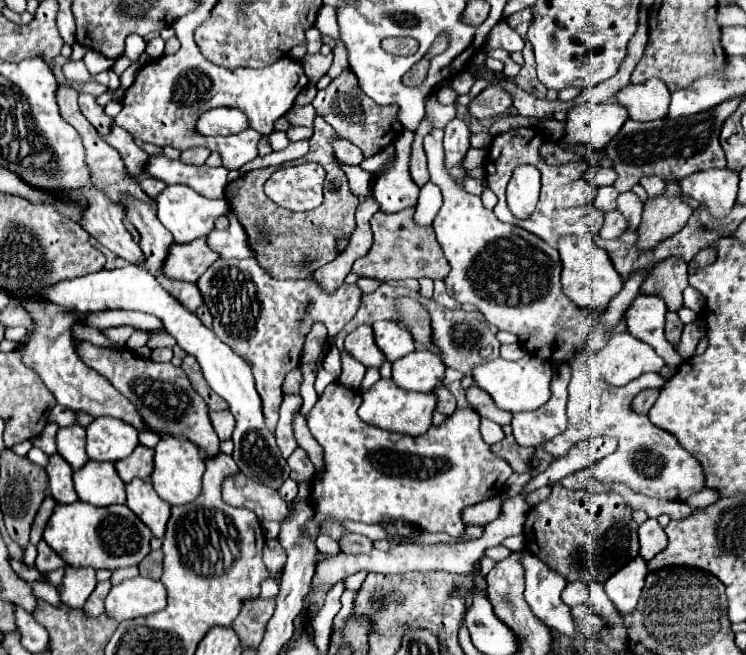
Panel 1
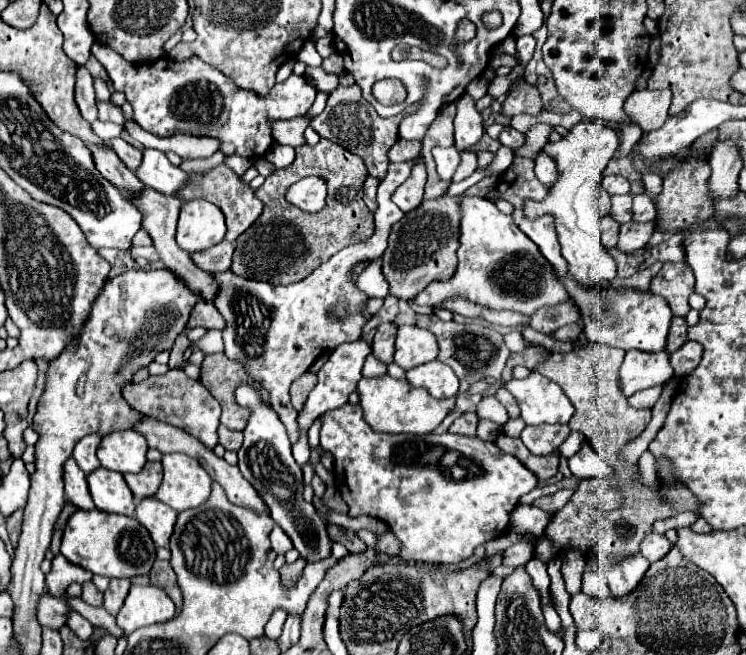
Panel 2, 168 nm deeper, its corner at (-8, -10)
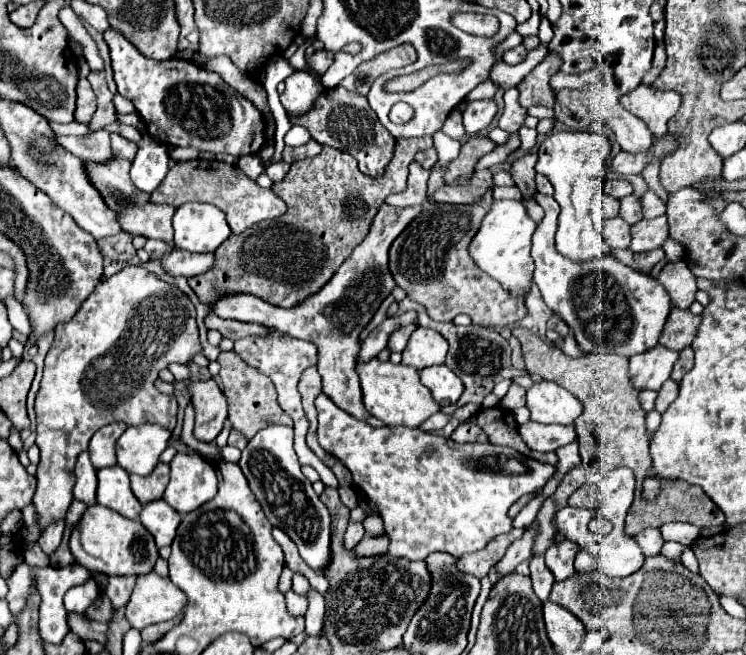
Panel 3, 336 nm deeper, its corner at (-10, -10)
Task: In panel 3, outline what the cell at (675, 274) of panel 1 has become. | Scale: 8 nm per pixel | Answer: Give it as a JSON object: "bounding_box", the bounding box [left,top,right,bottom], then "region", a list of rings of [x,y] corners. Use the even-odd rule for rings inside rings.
{"bounding_box":[657,260,697,310],"region":[[[681,260],[681,262],[665,264],[657,280],[669,292],[673,306],[687,310],[693,304],[697,284],[695,284],[695,274],[691,274],[691,268],[687,266],[687,262]]]}

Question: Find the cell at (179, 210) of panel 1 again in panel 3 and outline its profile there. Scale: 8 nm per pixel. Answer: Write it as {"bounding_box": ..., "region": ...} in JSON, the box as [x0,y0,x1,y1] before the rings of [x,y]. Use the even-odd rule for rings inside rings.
{"bounding_box":[173,202,231,252],"region":[[[191,202],[177,208],[173,216],[175,246],[187,252],[213,252],[231,234],[217,206]]]}

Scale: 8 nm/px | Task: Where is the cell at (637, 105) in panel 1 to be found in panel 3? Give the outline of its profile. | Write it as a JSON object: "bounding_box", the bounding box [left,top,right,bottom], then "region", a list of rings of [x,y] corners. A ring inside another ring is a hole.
{"bounding_box":[621,86,681,136],"region":[[[637,86],[633,92],[621,98],[621,106],[631,114],[639,116],[653,136],[663,136],[669,118],[679,110],[681,96],[673,90],[657,90],[653,86]]]}

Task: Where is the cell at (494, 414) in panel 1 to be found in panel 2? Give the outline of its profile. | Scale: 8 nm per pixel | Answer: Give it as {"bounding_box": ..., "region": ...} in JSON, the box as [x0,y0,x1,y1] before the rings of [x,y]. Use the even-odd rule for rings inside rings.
{"bounding_box":[495,388,519,418],"region":[[[499,388],[499,390],[495,392],[495,396],[497,396],[497,400],[507,408],[509,418],[517,418],[517,416],[519,416],[519,406],[517,406],[517,400],[513,398],[511,392],[507,392],[505,388]]]}

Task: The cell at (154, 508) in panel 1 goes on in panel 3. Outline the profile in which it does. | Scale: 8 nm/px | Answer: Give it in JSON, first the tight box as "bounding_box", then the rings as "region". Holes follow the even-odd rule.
{"bounding_box":[141,500,179,548],"region":[[[153,500],[141,510],[141,524],[153,534],[159,548],[171,546],[179,522],[179,512],[175,512],[165,500]]]}

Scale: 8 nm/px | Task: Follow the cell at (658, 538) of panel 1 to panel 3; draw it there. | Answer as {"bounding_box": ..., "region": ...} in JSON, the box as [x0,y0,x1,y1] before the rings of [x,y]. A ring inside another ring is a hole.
{"bounding_box":[635,528,665,556],"region":[[[647,528],[647,530],[639,532],[635,536],[635,540],[641,546],[641,550],[643,550],[645,556],[657,556],[659,550],[661,550],[661,546],[663,546],[663,542],[665,542],[657,528]]]}

